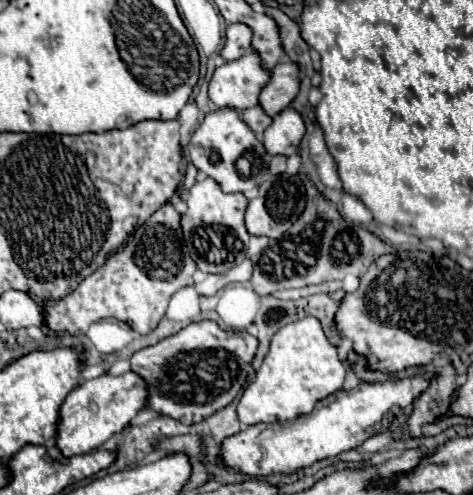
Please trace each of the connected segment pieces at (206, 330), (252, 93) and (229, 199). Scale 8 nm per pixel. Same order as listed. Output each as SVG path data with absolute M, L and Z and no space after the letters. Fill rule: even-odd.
M202 320L138 350L130 358L130 370L146 382L148 410L170 416L182 424L198 424L230 404L248 382L256 346L256 338L248 332L222 330L216 322Z
M250 50L242 58L226 62L214 70L210 80L210 100L218 108L252 108L258 104L258 94L268 80L270 70L266 70L260 56Z
M199 172L196 184L188 192L188 198L186 198L188 212L182 216L182 232L190 248L188 252L198 264L198 268L202 272L220 274L234 268L246 258L250 234L246 232L246 226L244 226L244 210L248 206L248 200L240 192L236 194L222 192L216 180L206 177L208 176Z

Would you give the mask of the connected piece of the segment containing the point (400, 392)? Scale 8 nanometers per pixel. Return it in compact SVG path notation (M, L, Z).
M432 374L404 378L400 382L362 382L348 392L334 392L328 398L318 400L310 414L302 414L286 422L246 426L238 434L224 438L220 446L220 462L228 470L254 478L278 472L292 474L300 468L308 468L318 460L356 448L374 434L386 432L394 416L398 416L404 406L410 406L414 398L428 388L430 378Z

